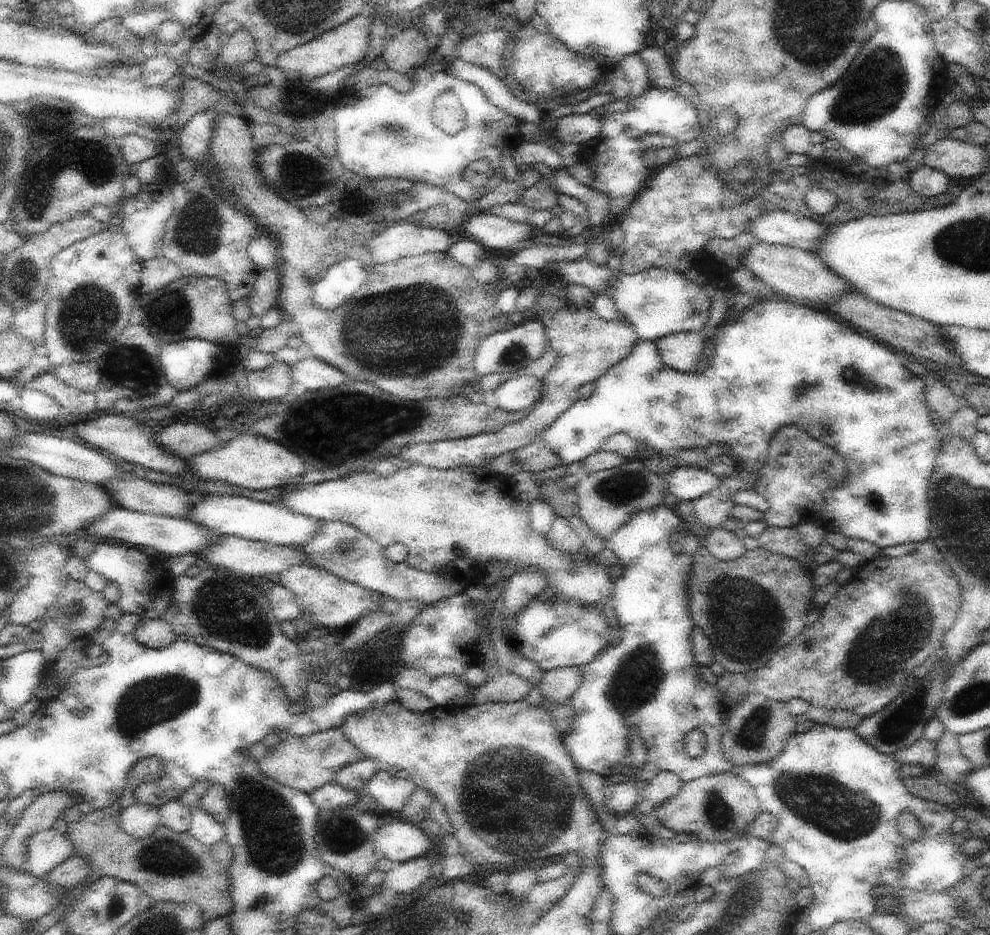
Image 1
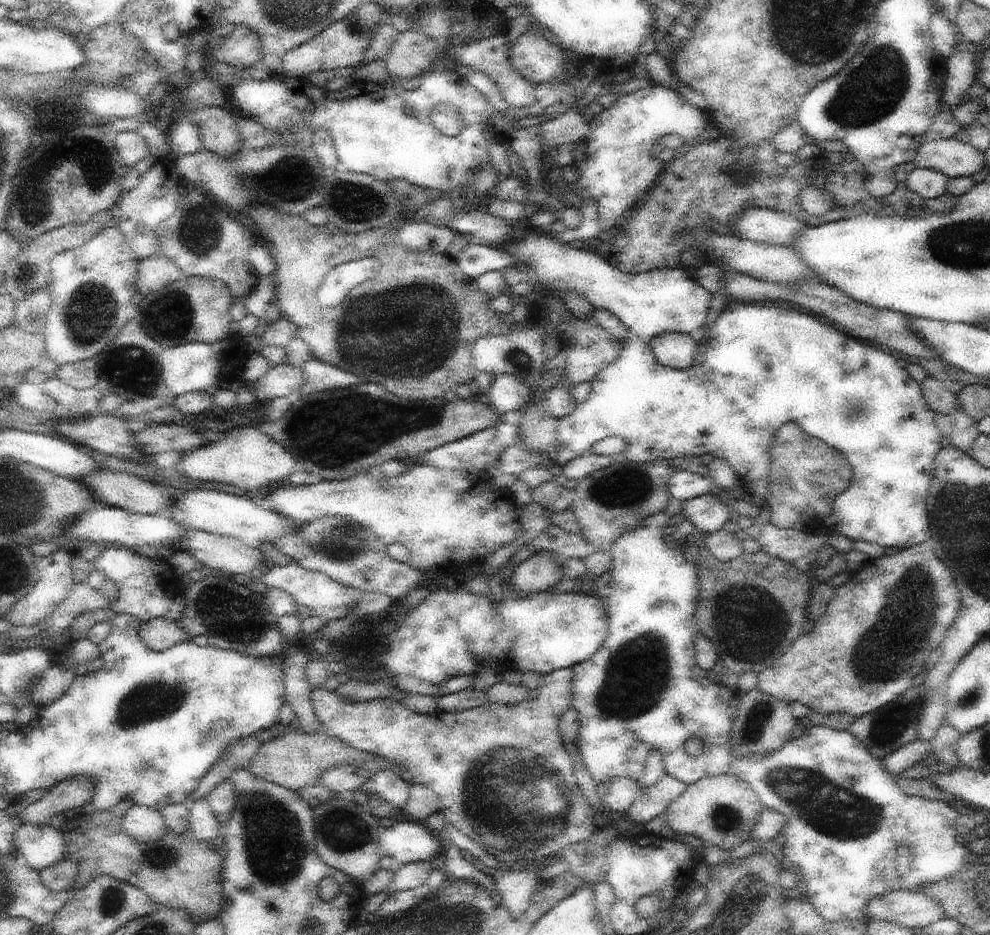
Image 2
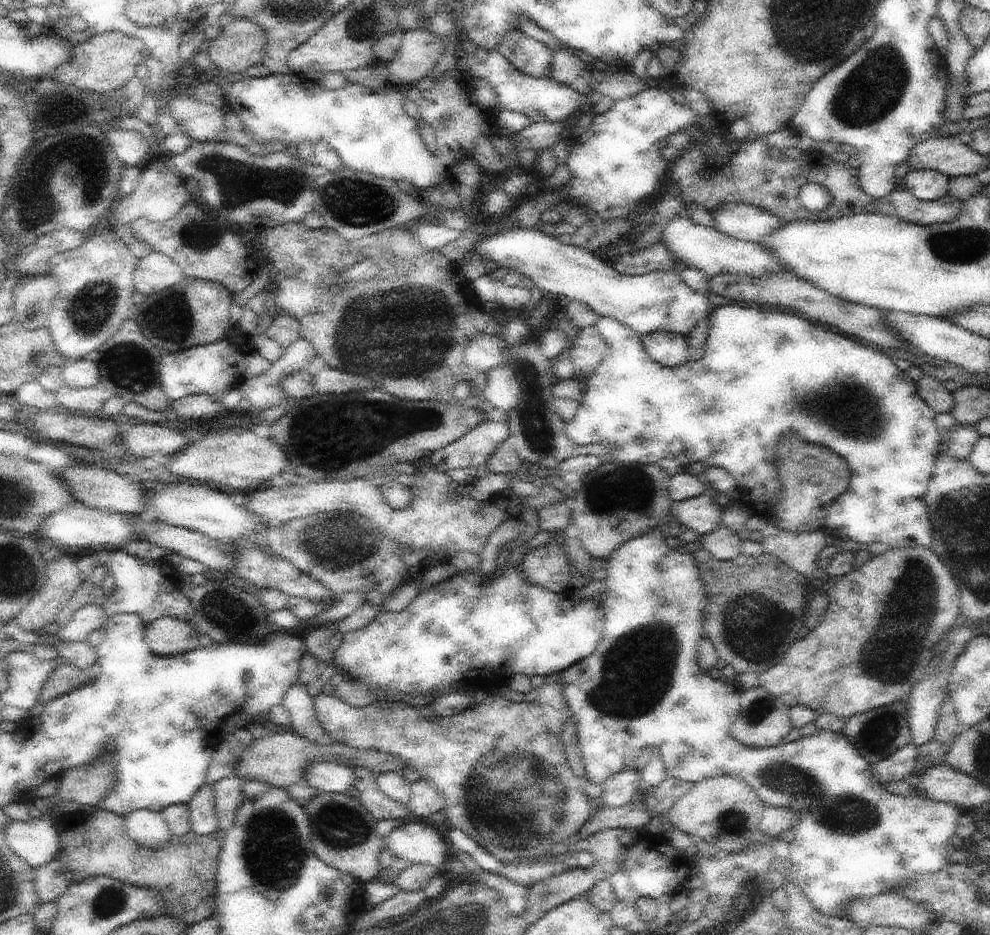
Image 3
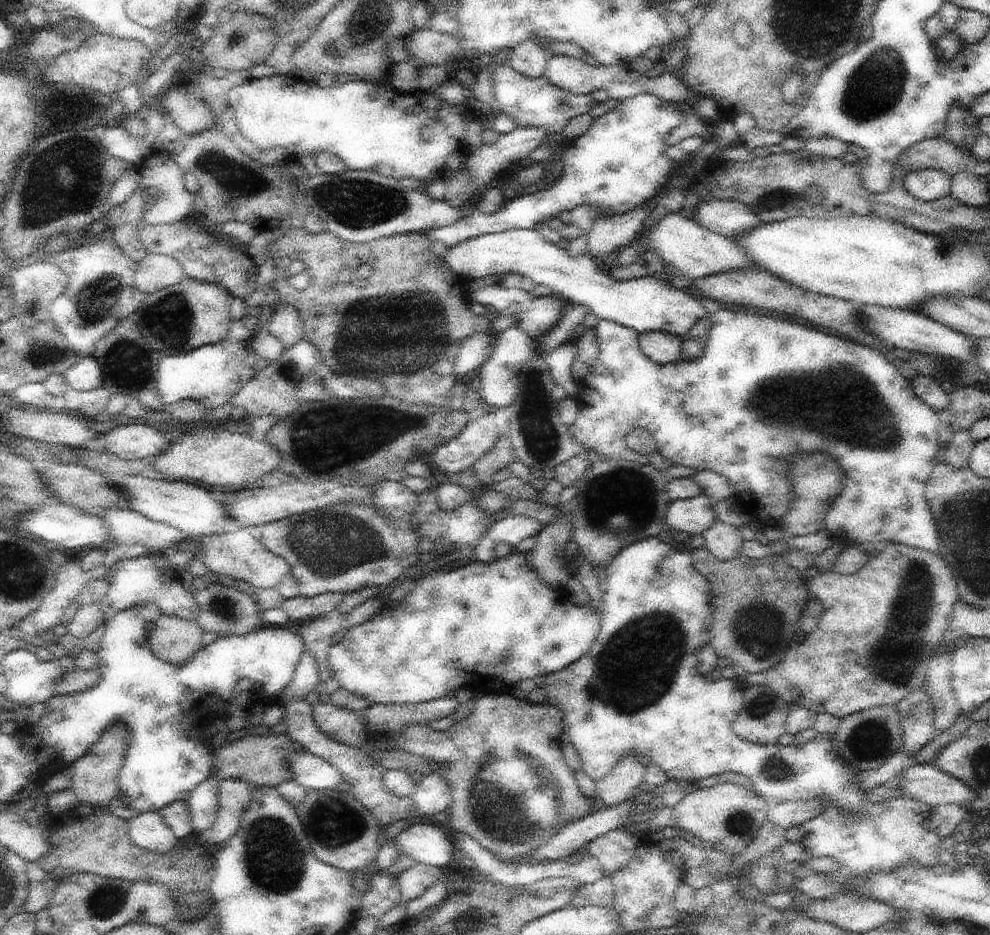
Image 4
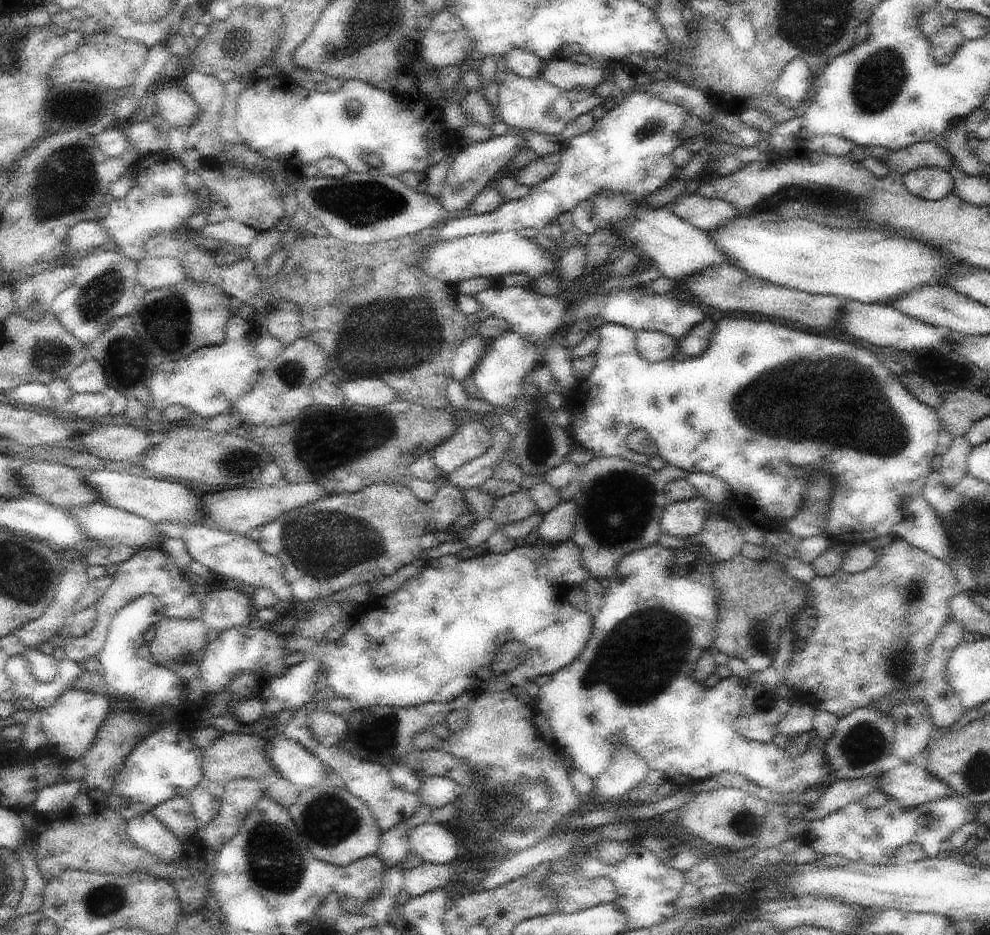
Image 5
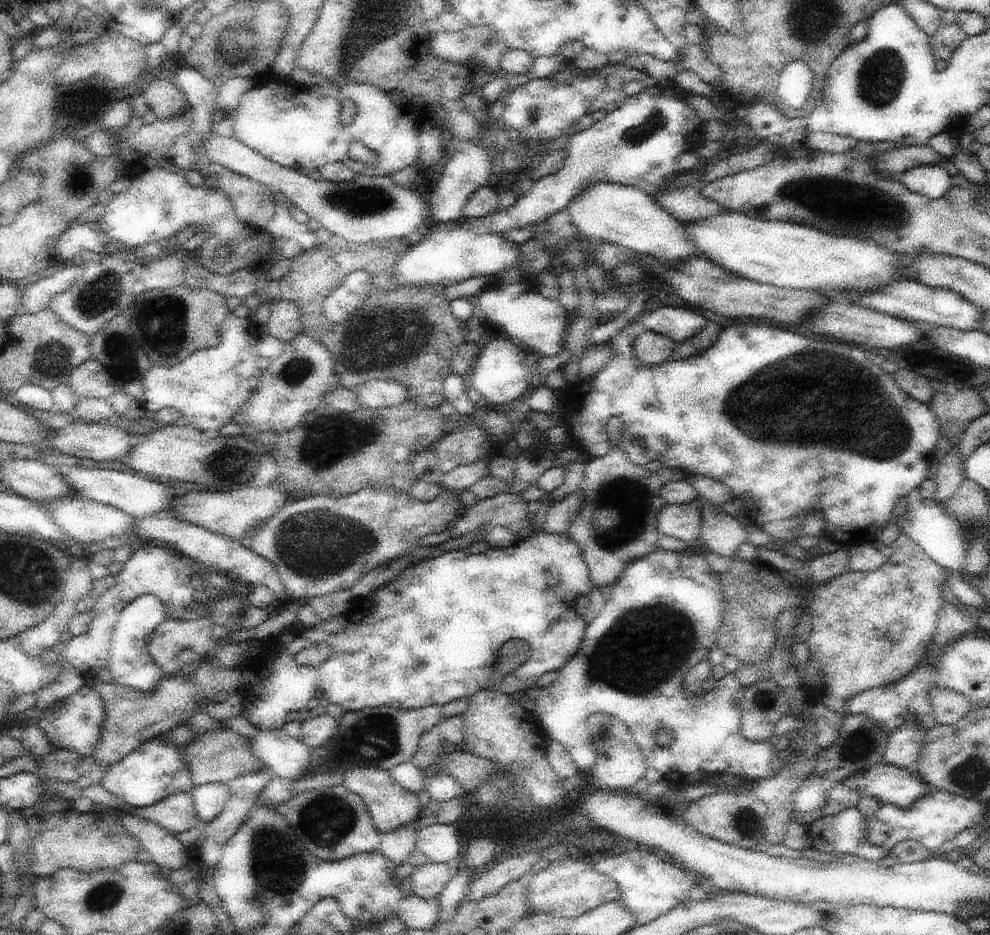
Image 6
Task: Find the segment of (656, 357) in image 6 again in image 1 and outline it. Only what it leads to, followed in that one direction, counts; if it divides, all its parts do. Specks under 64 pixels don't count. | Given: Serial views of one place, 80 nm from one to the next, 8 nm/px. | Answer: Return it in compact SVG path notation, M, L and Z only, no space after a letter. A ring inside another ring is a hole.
M679 332L657 340L656 346L663 363L674 370L694 372L702 351L705 335L703 332Z

